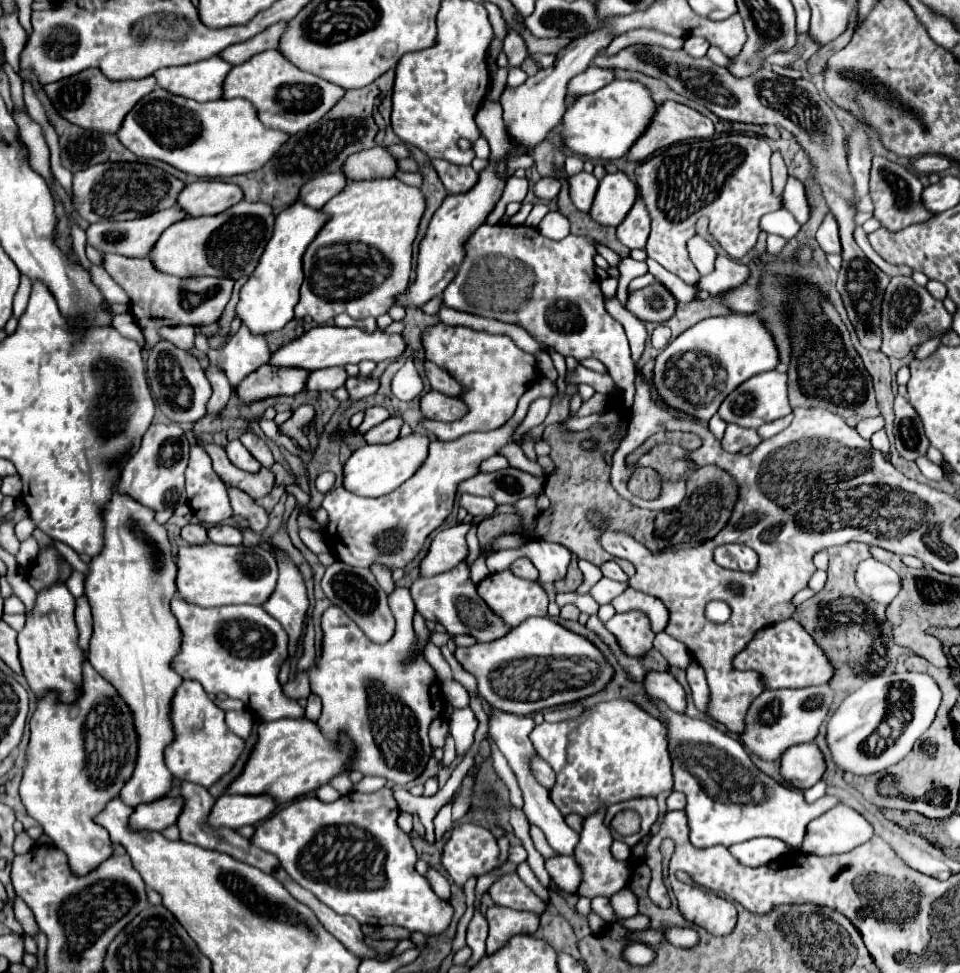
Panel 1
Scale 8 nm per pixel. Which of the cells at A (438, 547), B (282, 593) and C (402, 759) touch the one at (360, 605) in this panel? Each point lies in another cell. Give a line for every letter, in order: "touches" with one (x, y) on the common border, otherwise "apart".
A: apart
B: apart
C: touches (363, 631)

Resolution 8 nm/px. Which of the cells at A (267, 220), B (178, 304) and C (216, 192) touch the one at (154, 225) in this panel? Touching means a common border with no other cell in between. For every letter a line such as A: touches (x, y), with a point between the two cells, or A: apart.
A: touches (163, 231)
B: touches (125, 256)
C: touches (183, 209)

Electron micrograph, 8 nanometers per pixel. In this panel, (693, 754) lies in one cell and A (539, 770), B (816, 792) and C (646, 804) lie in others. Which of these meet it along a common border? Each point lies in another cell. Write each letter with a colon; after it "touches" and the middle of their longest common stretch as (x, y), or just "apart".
A: apart
B: touches (813, 801)
C: apart

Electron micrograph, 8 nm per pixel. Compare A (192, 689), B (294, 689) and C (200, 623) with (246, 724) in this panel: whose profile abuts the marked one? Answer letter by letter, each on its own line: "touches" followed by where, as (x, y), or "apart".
A: touches (231, 730)
B: apart
C: touches (253, 714)

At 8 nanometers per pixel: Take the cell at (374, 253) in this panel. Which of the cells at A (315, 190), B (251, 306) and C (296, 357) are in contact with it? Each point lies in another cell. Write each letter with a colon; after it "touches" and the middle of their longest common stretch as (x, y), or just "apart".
A: touches (334, 196)
B: touches (302, 259)
C: touches (321, 324)

